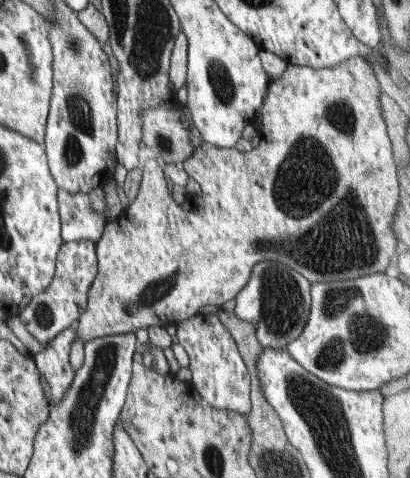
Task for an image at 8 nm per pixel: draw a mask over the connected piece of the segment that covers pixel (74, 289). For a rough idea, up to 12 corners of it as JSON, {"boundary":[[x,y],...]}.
{"boundary":[[92,239],[63,242],[51,285],[20,312],[50,343],[86,308]]}

